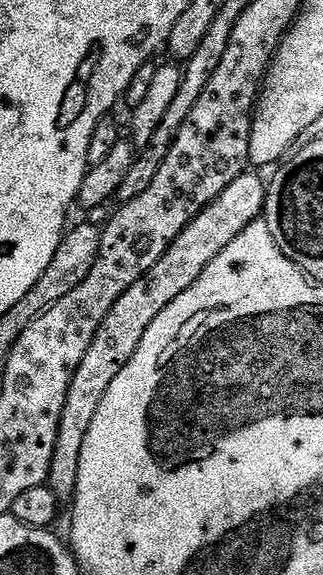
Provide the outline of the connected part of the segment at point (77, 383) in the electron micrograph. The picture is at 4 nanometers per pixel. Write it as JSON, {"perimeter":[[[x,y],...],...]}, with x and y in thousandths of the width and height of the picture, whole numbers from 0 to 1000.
{"perimeter":[[[774,296],[743,299],[740,306],[721,308],[681,336],[594,374],[582,388],[542,409],[542,416],[489,440],[477,457],[440,477],[421,480],[322,544],[285,584],[266,593],[245,633],[220,649],[207,690],[180,730],[183,751],[170,762],[170,781],[158,805],[139,821],[142,840],[173,863],[207,866],[232,854],[251,769],[263,762],[276,734],[307,703],[307,690],[331,673],[331,663],[406,619],[393,612],[393,598],[409,598],[418,605],[430,600],[455,569],[505,541],[505,534],[526,529],[601,492],[628,468],[656,456],[684,433],[709,421],[721,421],[734,407],[817,374],[824,353],[820,313]]]}

